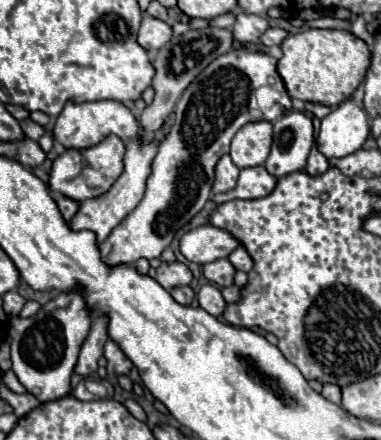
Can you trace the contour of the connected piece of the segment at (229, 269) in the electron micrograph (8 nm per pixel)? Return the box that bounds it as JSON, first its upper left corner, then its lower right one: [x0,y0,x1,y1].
[202,258,236,288]

